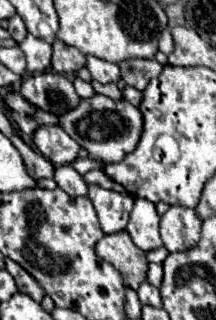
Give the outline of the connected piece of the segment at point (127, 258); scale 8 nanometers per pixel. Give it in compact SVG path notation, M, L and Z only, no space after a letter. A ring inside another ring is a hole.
M121 230L115 234L105 234L99 242L97 242L97 256L103 258L105 262L109 262L111 266L115 266L121 276L125 286L137 290L141 282L145 282L147 278L147 258L145 252L141 252L129 232Z

